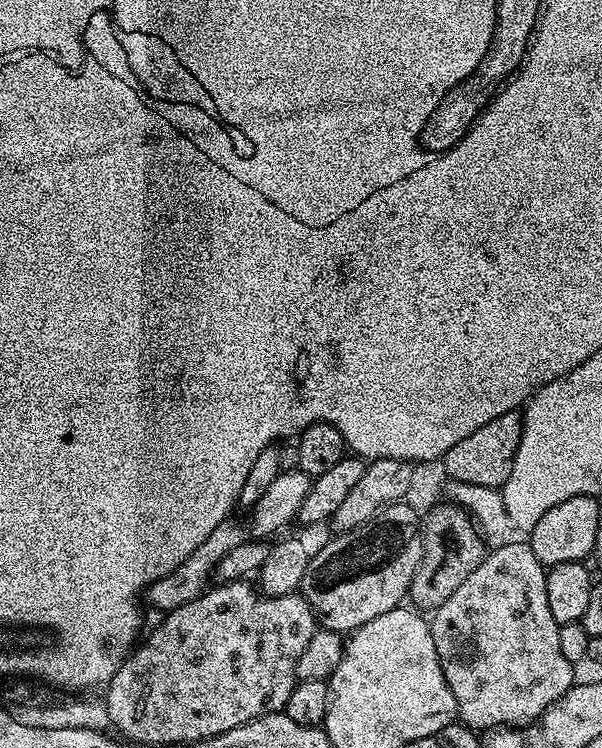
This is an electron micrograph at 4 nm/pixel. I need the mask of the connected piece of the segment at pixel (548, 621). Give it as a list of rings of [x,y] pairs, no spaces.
[[[513,542],[501,548],[491,549],[485,555],[484,561],[470,574],[470,578],[466,578],[466,582],[462,582],[462,586],[458,586],[458,590],[454,590],[454,594],[450,594],[450,598],[446,598],[446,602],[442,602],[442,606],[435,609],[430,616],[434,650],[438,650],[438,662],[442,666],[446,686],[450,688],[450,694],[454,696],[457,717],[473,730],[481,730],[480,728],[484,728],[483,730],[523,728],[524,725],[537,720],[551,704],[558,702],[558,698],[562,698],[562,694],[566,694],[572,689],[574,683],[574,677],[572,677],[574,664],[562,654],[562,647],[559,642],[561,625],[557,624],[554,614],[550,614],[550,601],[546,599],[546,578],[548,577],[546,567],[534,556],[528,542],[520,543]]]

